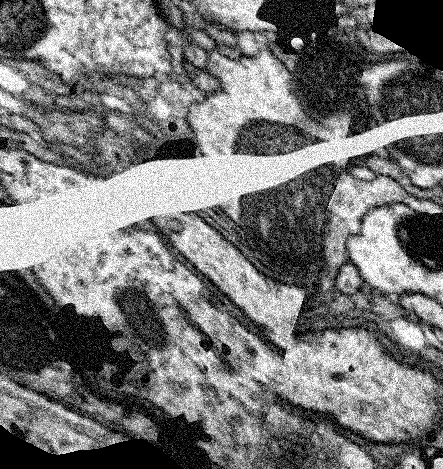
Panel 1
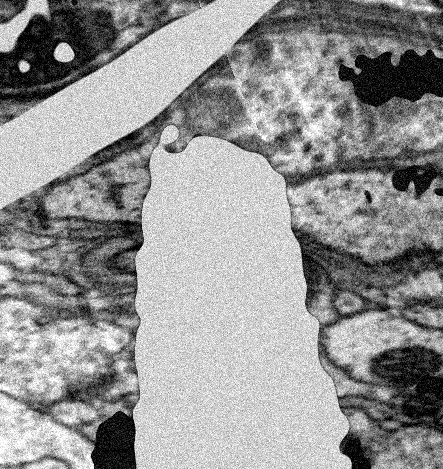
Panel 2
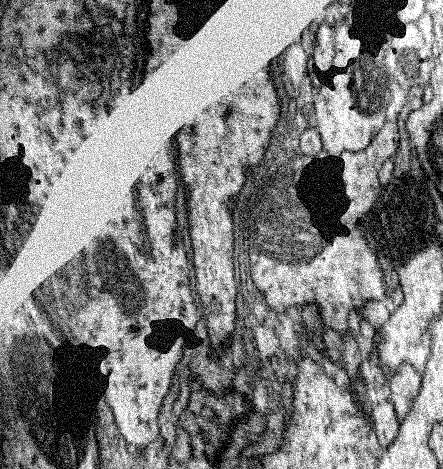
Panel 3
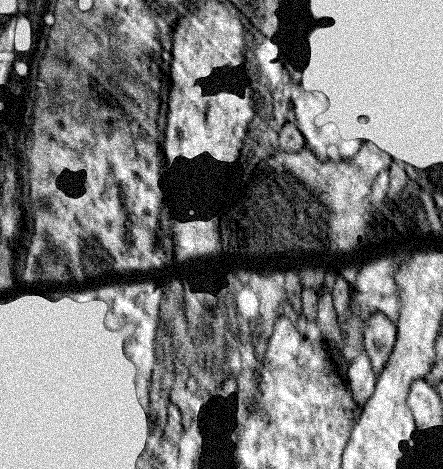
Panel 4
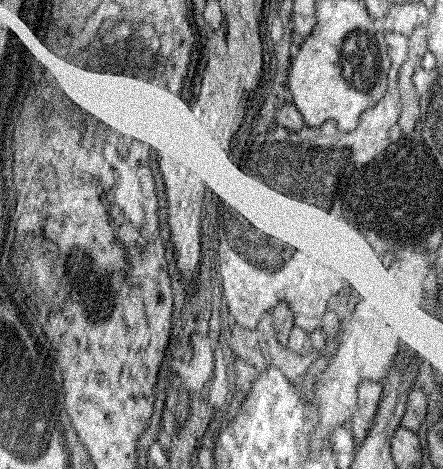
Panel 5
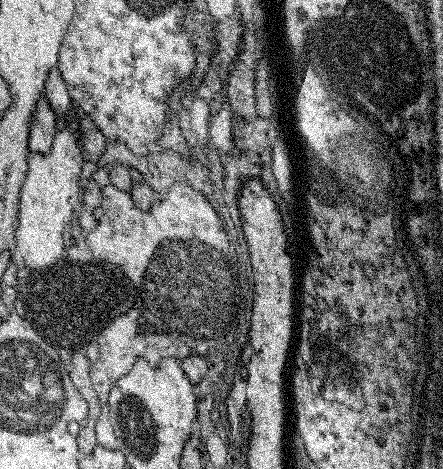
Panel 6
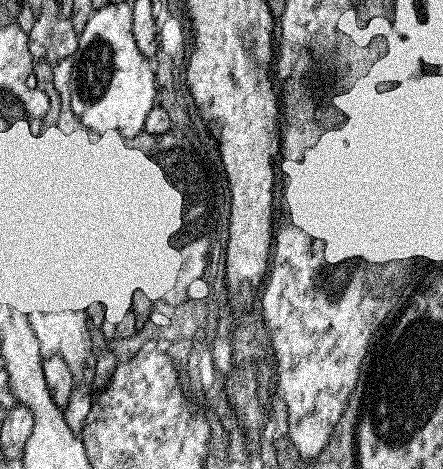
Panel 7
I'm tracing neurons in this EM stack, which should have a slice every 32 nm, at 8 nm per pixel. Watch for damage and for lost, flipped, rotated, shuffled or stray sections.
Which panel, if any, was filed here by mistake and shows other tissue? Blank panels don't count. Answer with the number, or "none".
none

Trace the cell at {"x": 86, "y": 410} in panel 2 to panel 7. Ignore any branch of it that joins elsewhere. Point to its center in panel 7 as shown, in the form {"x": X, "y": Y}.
{"x": 79, "y": 404}

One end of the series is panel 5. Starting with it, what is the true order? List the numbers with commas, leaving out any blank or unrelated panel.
5, 6, 7, 1, 3, 4, 2

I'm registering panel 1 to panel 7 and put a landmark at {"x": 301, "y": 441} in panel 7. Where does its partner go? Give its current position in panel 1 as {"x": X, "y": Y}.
{"x": 7, "y": 155}

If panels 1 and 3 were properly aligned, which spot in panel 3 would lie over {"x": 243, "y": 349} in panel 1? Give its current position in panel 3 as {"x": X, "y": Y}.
{"x": 156, "y": 185}

